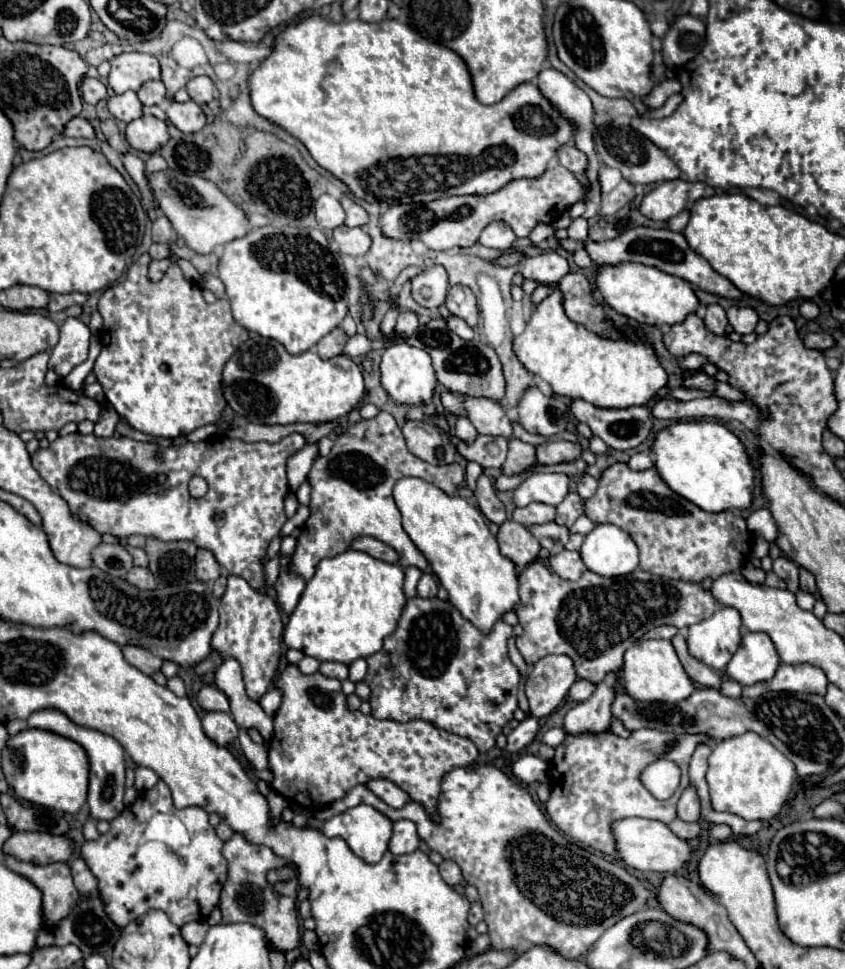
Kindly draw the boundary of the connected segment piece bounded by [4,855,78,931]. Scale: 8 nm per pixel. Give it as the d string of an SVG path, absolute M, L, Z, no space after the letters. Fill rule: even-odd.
M6 855L4 863L8 869L26 877L42 891L44 925L48 931L56 931L60 921L68 917L70 909L78 901L78 889L74 887L74 881L72 881L70 863L34 865L34 863L18 861L12 855Z

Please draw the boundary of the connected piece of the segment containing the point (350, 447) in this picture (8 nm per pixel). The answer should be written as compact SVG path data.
M380 411L374 419L362 419L340 433L330 455L318 457L308 473L308 483L312 485L310 517L298 537L292 569L308 581L322 559L344 553L350 549L352 539L368 535L394 547L400 553L400 565L414 565L426 571L428 561L404 531L400 509L392 497L392 489L402 477L418 477L440 487L446 495L456 495L456 485L464 481L464 467L460 463L438 467L414 457L408 451L394 417L384 411Z

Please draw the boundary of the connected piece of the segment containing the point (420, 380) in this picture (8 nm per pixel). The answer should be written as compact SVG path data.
M396 343L388 347L382 353L382 363L380 363L380 373L382 373L382 387L392 397L396 403L410 403L410 405L422 405L428 403L434 395L436 389L436 375L430 363L430 355L424 353L422 349L410 347L406 343Z

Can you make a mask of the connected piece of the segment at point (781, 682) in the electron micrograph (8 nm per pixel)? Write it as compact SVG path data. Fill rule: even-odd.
M782 663L774 675L774 679L756 683L742 689L744 697L758 697L766 691L792 691L792 693L818 693L824 695L824 689L828 685L826 675L822 669L802 663L802 665L786 665Z

